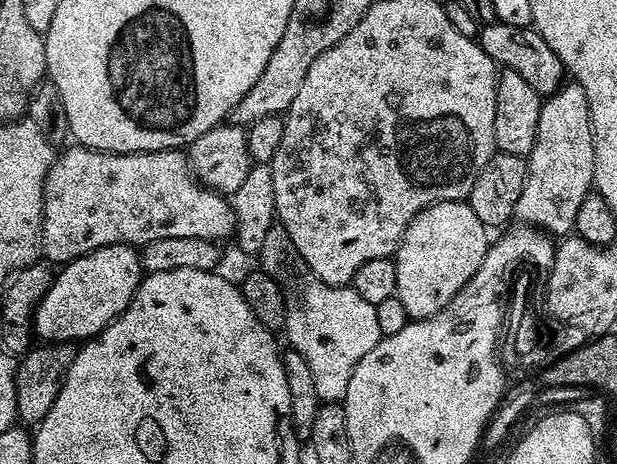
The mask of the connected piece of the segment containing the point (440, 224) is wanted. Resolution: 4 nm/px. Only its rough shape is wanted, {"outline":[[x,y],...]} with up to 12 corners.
{"outline":[[465,200],[427,206],[395,253],[410,320],[451,302],[490,233]]}

